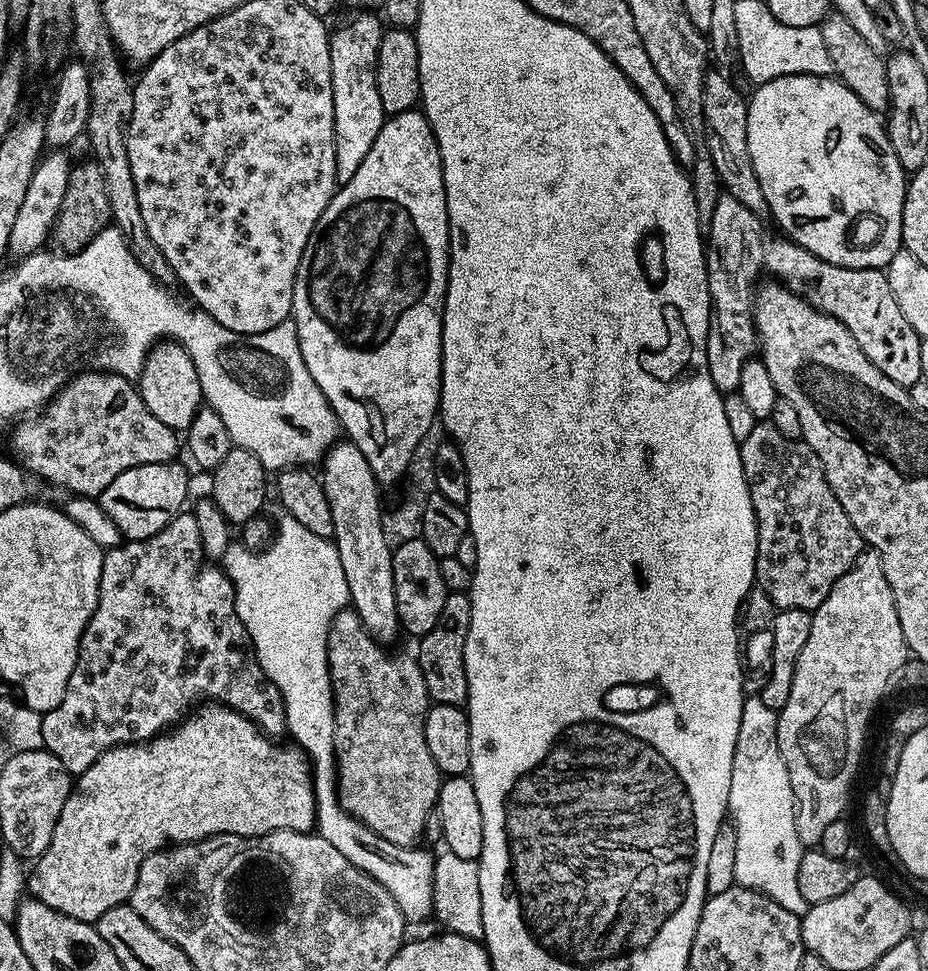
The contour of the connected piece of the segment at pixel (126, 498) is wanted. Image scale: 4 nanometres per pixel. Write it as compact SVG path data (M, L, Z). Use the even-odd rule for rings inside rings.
M180 462L170 464L151 464L150 466L134 466L106 490L102 490L98 497L102 510L106 512L118 526L121 537L128 540L145 540L158 530L166 527L174 517L185 511L188 500L188 472L180 465Z

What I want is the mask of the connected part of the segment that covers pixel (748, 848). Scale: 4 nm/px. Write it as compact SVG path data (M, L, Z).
M759 694L749 695L742 706L742 722L738 722L738 738L730 774L728 812L730 823L738 834L738 850L734 857L736 884L769 896L778 902L778 906L786 906L786 910L795 916L803 916L810 905L798 890L798 862L802 862L806 849L800 843L796 829L796 799L790 786L790 774L786 774L786 762L782 762L782 750L778 750L778 713L770 710Z

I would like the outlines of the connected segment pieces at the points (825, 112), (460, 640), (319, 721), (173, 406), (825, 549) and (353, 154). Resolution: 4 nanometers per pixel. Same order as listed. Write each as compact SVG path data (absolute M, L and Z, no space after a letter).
M790 74L782 78L774 78L770 82L755 89L756 93L748 100L748 123L746 138L750 146L750 162L754 162L754 174L758 174L758 182L762 182L762 194L766 194L768 211L771 219L780 223L779 231L794 243L813 252L831 264L843 268L878 268L887 269L896 252L902 248L902 206L906 191L906 173L902 162L898 162L898 154L894 154L894 146L890 146L888 129L885 121L877 113L871 112L835 75L811 76L810 74Z
M449 592L446 602L442 602L442 614L438 614L438 622L434 622L434 630L419 637L420 652L415 653L415 658L420 664L422 678L426 682L428 698L432 704L449 704L455 708L467 705L468 683L464 665L464 647L466 634L470 630L471 613L471 595Z
M287 514L281 515L276 524L276 537L269 548L261 552L251 552L246 545L234 542L226 550L222 561L222 572L230 578L236 591L236 609L238 618L246 626L246 634L256 651L258 662L278 686L286 706L287 735L294 741L295 747L301 748L308 756L308 765L312 767L312 785L316 798L316 827L315 831L346 862L358 866L360 872L365 872L370 878L377 880L398 902L405 921L409 925L420 924L424 919L433 915L434 902L434 856L423 852L420 846L400 848L394 842L386 842L386 838L370 830L360 820L356 820L344 809L340 801L338 790L338 770L336 769L336 695L332 692L332 679L328 665L328 635L332 629L334 618L339 612L349 607L348 587L346 574L342 574L342 558L338 558L338 550L332 540L318 538L306 526L301 526L294 518Z
M175 342L157 343L149 352L138 377L138 391L146 410L158 422L166 422L166 426L177 430L187 430L202 406L202 386L194 362L183 346Z
M757 422L746 440L740 442L742 470L750 490L750 502L756 515L756 578L755 583L776 604L777 609L815 612L826 594L856 564L862 554L862 541L858 530L846 518L846 510L834 498L830 482L822 470L818 454L803 439L791 440L770 422Z
M360 10L349 18L345 24L340 24L330 36L330 86L334 98L334 166L336 167L337 185L350 182L354 174L358 174L358 166L362 166L362 158L370 154L370 146L374 146L374 138L378 138L378 130L382 130L386 113L382 106L382 98L378 98L378 78L376 66L380 53L380 40L385 29L380 28L382 20L372 10Z

